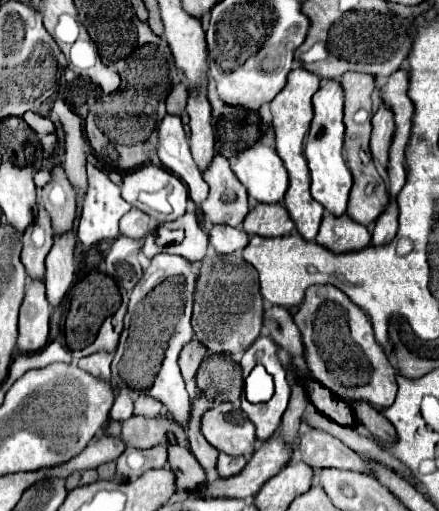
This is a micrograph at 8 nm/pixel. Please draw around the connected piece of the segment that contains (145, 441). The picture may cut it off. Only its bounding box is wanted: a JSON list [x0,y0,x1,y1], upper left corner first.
[123,411,187,449]

